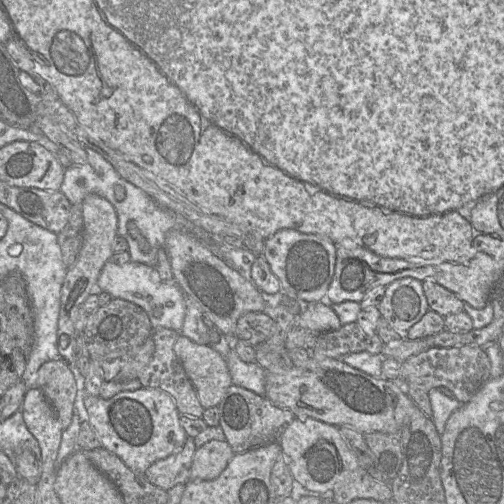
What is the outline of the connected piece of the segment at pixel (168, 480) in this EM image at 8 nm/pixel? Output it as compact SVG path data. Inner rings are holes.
M187 437L184 446L167 458L154 462L146 471L146 478L154 485L168 491L177 484L189 481L196 445L192 437Z

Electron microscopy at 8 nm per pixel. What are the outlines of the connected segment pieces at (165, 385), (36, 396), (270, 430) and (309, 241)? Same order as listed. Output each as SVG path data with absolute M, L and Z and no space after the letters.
M152 328L151 337L155 344L155 351L148 366L139 373L138 380L143 387L159 388L170 394L180 414L201 418L205 409L199 401L195 387L187 377L174 352L174 344L179 335L181 335L181 332L172 329Z
M38 388L29 389L25 393L21 410L28 430L41 448L42 471L44 473L56 471L55 462L63 429L55 410Z
M231 385L219 404L220 426L226 436L226 441L234 453L243 453L249 450L279 442L279 438L292 420L295 418L288 409L274 406L266 397L242 388Z
M294 229L279 230L267 238L262 253L272 273L279 279L281 288L289 297L307 303L326 300L335 272L336 255L336 243L330 238Z

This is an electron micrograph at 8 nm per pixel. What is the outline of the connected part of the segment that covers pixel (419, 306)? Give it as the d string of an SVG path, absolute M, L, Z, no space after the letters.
M403 277L386 286L378 309L401 339L406 339L408 330L430 308L422 282L413 277Z

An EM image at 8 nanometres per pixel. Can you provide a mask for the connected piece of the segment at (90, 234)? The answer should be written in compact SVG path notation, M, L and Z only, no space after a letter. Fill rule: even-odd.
M89 194L82 202L82 210L84 218L83 243L75 263L68 268L62 286L61 308L58 322L58 339L62 335L68 335L70 338L69 345L64 349L59 349L59 353L62 359L69 364L79 391L83 391L84 389L85 377L81 375L76 366L76 315L85 299L97 289L97 280L103 266L111 259L114 253L112 245L118 235L118 216L114 206L108 200L96 194Z

